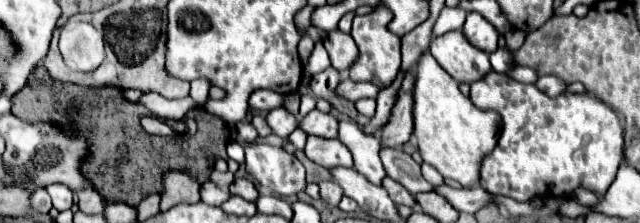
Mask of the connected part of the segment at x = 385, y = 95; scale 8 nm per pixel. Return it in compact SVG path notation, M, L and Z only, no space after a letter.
M399 72L393 84L382 89L378 94L375 115L370 123L363 128L366 134L374 135L378 130L380 130L380 128L382 128L382 126L384 126L384 124L386 124L386 122L388 122L392 106L394 106L394 100L396 100L396 94L400 89L404 76L404 73Z

